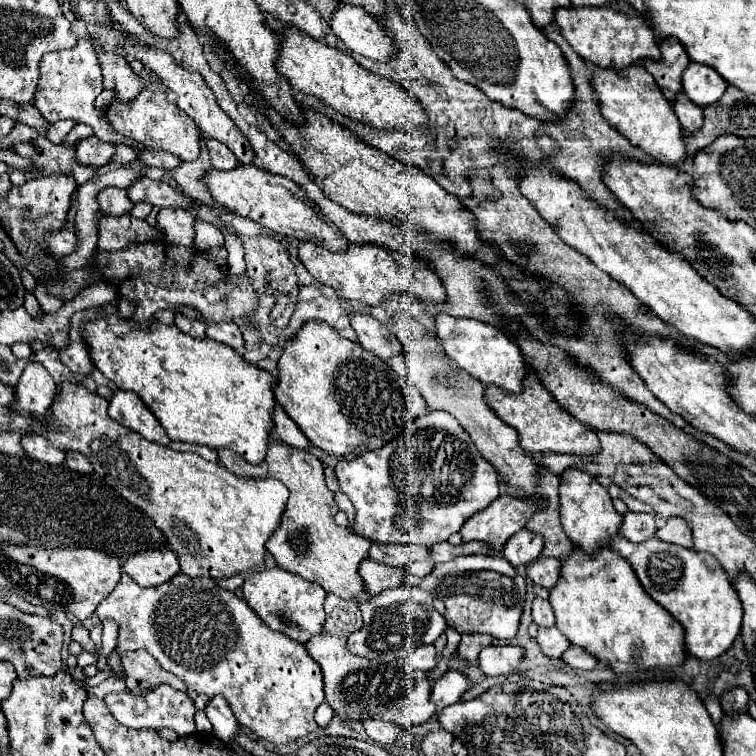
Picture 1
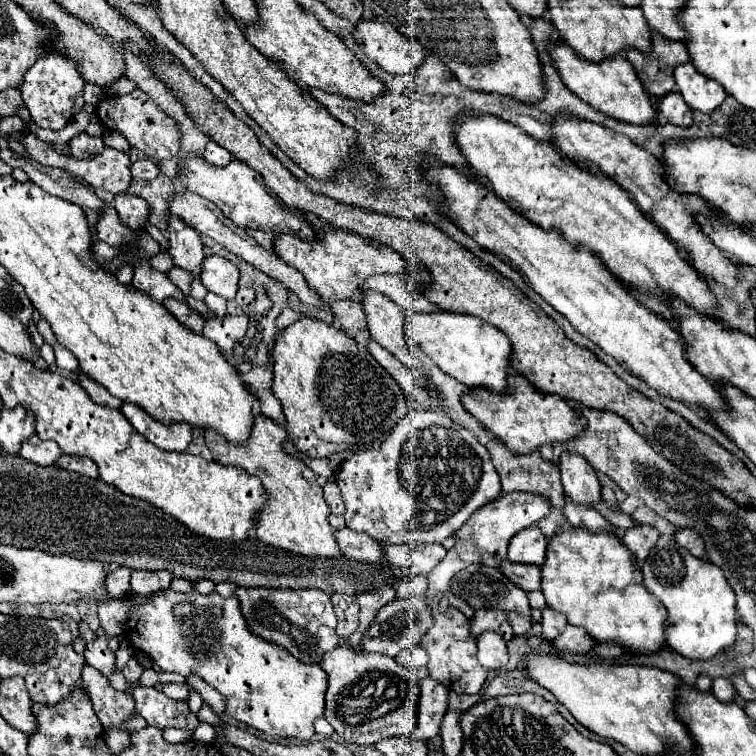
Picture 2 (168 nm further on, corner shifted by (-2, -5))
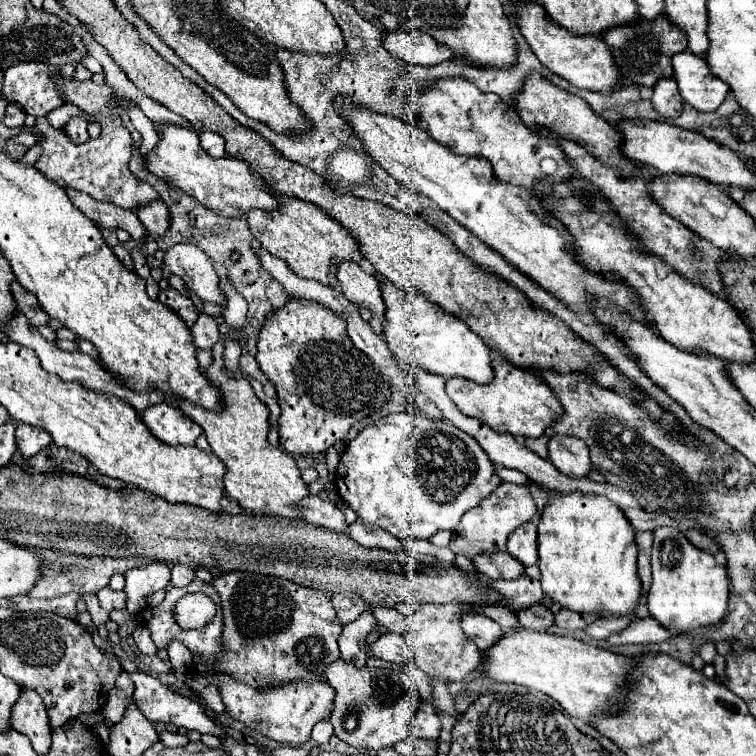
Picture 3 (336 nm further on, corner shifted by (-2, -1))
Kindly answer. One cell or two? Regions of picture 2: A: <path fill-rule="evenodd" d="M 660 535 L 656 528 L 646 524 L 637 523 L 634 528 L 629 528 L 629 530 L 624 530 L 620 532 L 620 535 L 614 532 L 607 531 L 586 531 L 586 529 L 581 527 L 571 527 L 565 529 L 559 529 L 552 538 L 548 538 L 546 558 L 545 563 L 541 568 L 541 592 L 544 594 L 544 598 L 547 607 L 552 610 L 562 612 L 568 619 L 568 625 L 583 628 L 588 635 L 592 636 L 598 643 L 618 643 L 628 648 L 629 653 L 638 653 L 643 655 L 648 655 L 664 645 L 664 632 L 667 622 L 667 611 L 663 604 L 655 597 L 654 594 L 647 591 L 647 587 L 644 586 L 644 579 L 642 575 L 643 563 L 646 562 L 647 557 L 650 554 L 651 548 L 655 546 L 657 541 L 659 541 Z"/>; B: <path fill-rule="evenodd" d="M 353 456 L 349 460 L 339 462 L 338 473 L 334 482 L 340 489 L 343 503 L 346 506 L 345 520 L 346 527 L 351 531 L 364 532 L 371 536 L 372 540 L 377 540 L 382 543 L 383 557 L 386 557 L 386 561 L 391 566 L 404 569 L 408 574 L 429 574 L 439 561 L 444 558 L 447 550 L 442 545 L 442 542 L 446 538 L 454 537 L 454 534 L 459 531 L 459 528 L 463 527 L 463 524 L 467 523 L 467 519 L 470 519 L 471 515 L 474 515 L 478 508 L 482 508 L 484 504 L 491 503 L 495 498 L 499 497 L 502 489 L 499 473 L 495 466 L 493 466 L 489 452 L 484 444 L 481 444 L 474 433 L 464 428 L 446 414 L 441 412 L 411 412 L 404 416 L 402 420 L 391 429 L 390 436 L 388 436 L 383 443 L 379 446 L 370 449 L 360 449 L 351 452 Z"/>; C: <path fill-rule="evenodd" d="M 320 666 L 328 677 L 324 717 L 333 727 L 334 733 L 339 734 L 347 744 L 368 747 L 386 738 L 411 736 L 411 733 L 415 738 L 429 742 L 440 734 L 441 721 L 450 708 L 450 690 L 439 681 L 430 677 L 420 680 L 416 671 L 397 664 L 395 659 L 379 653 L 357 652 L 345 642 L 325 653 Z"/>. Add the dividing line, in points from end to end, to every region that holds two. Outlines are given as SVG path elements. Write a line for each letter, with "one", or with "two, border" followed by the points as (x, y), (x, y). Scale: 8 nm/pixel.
A: two, border (620, 535), (622, 542), (641, 567)
B: two, border (441, 544), (438, 542), (407, 542), (384, 543), (382, 545)
C: two, border (420, 680), (418, 682), (420, 691), (417, 704), (417, 720), (412, 732)

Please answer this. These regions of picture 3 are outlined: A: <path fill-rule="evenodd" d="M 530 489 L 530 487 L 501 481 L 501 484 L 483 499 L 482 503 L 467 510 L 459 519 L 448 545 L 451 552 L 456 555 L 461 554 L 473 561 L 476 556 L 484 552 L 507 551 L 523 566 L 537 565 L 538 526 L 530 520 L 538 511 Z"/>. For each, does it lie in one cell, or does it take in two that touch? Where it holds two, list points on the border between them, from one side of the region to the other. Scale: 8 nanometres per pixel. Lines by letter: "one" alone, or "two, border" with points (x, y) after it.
A: two, border (529, 521), (521, 523), (506, 538), (506, 550)

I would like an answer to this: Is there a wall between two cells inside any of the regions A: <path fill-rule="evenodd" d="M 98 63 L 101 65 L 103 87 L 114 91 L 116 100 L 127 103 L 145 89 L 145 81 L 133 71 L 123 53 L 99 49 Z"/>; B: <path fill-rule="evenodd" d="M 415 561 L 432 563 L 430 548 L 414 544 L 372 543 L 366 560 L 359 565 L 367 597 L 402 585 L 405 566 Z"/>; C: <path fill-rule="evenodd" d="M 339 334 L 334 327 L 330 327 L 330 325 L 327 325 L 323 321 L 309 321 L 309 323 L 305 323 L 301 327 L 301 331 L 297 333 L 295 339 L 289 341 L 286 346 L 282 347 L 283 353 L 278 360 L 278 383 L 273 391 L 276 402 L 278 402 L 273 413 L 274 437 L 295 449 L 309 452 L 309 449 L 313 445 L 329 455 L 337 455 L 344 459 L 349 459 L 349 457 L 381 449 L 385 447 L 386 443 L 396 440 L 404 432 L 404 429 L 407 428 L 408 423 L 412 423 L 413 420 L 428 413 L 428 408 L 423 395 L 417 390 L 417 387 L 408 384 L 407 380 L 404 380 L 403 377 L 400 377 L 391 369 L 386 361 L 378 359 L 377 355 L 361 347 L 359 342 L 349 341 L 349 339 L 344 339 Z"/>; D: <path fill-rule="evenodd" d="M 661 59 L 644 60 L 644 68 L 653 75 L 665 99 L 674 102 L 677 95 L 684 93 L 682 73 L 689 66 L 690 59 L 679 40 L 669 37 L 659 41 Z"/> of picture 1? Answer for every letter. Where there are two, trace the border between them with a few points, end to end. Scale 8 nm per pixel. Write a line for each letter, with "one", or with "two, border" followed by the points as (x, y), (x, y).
A: one
B: two, border (367, 557), (378, 562), (403, 568)
C: two, border (278, 403), (295, 424), (312, 444)
D: one

